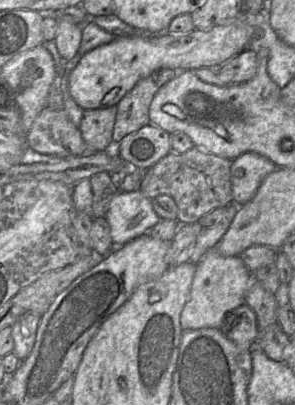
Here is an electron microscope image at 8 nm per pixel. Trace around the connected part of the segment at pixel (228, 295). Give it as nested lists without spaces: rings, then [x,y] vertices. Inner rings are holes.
[[[208,250],[196,263],[190,294],[180,315],[182,330],[221,327],[225,316],[246,301],[252,273],[239,256],[222,256]]]

